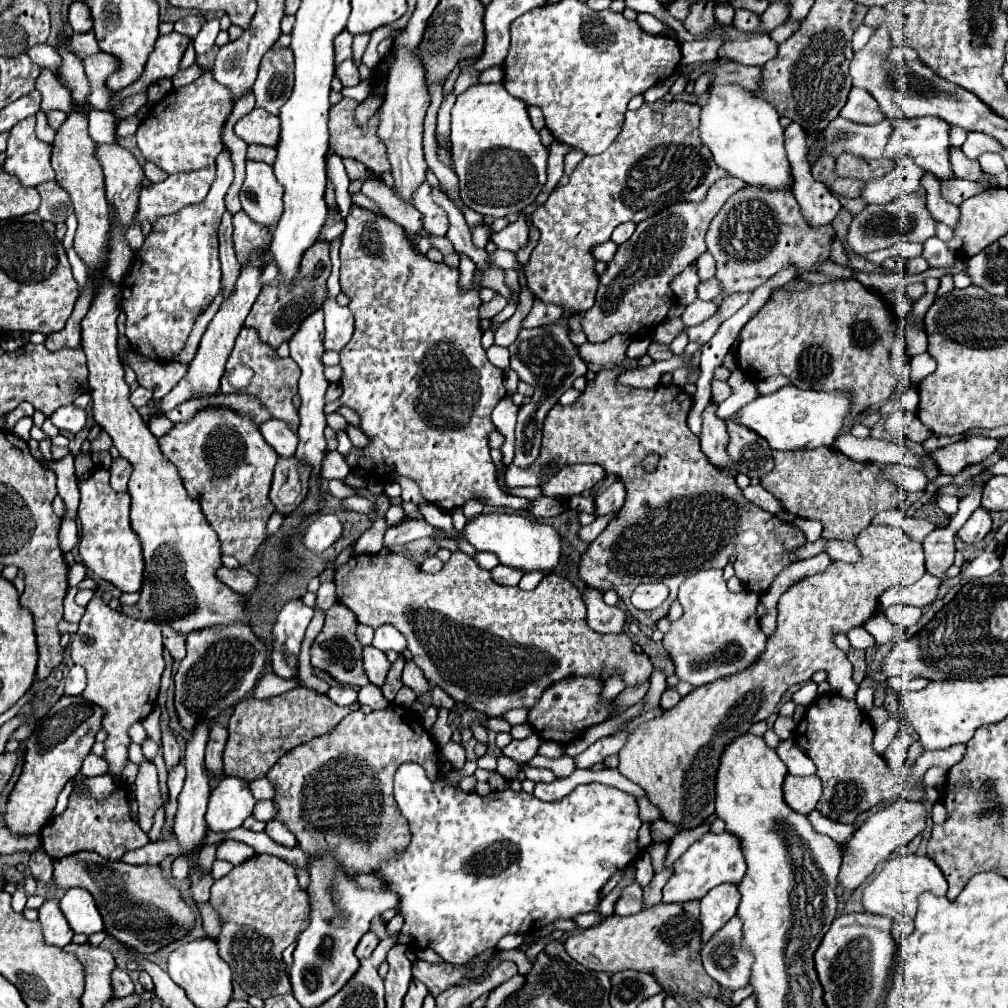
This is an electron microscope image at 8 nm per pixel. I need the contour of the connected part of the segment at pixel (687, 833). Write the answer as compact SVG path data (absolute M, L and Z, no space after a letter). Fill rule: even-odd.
M702 824L696 828L681 831L676 834L668 845L664 869L672 867L673 863L706 832L710 831L710 826Z

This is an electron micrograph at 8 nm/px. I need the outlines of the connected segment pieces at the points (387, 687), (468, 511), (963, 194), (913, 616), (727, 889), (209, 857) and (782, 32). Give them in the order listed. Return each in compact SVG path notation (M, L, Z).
M400 653L397 660L391 664L390 670L386 676L385 683L381 688L383 695L389 702L394 701L397 692L403 686L401 674L403 671L404 663L405 660L403 654Z
M471 499L471 501L465 501L465 507L463 507L463 513L465 513L465 517L467 519L473 519L473 517L477 517L481 511L483 511L483 503L481 501L477 501L477 499Z
M957 177L947 181L947 182L944 182L944 183L940 181L940 185L941 185L941 190L942 190L942 195L947 200L949 200L950 202L952 202L955 205L959 205L964 200L968 199L969 197L972 197L978 193L984 192L991 187L996 187L996 186L985 186L981 183L963 180L963 179L960 179Z
M891 605L885 609L885 617L901 627L911 627L921 619L921 609L913 605Z
M723 883L721 887L713 887L705 899L701 899L701 941L707 943L733 915L737 915L739 907L739 891L737 887Z
M219 843L205 846L199 857L197 857L197 861L195 861L195 865L203 871L203 873L208 873L211 871L212 864L216 859L216 850Z
M801 22L784 23L776 27L769 35L777 43L781 44L788 39L800 26Z

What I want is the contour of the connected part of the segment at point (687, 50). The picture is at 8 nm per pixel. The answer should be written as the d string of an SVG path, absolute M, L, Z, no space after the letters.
M724 37L683 42L680 45L680 65L706 62L717 59L717 50L724 42Z

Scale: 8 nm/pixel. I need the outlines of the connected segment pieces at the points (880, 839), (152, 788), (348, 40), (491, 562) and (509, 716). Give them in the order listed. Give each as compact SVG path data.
M899 799L893 805L873 813L853 835L853 839L845 845L847 853L843 855L841 871L839 871L839 887L847 893L855 891L879 865L879 861L887 861L889 855L901 847L907 845L915 835L919 835L925 827L925 807L919 801L909 801L909 799Z
M145 761L135 779L135 799L139 805L139 825L145 833L153 827L153 813L161 805L161 793L157 783L157 769L151 761Z
M341 31L335 39L335 65L353 57L351 45L353 45L353 35L349 31Z
M483 551L475 553L475 561L477 561L477 563L479 563L483 569L493 569L500 564L496 554L483 553Z
M513 709L508 711L501 718L508 721L512 726L517 724L524 724L527 721L528 711L525 709Z

